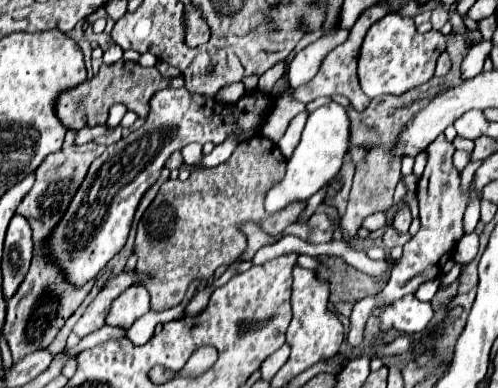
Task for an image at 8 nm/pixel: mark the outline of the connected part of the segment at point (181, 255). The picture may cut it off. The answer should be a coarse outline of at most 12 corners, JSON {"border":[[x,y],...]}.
{"border":[[262,135],[168,179],[136,227],[152,311],[176,307],[246,249],[286,157]]}

